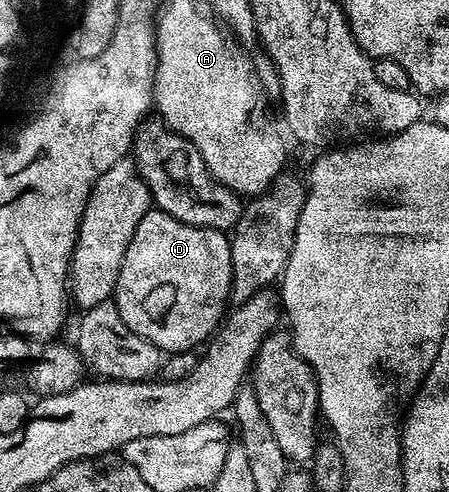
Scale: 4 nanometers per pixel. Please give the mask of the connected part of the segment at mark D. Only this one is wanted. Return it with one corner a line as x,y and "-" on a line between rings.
150,210
135,226
135,238
127,246
115,303
123,322
159,346
162,353
192,352
222,323
225,304
230,303
232,277
231,240
222,229
191,226
166,212

